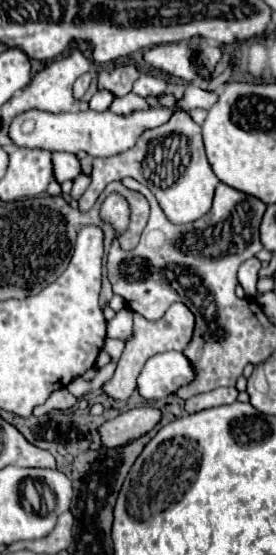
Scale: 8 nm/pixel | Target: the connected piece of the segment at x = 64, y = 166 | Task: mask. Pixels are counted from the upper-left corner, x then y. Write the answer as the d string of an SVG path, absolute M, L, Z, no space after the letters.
M53 152L53 176L61 184L65 180L73 180L81 174L81 164L73 154Z

